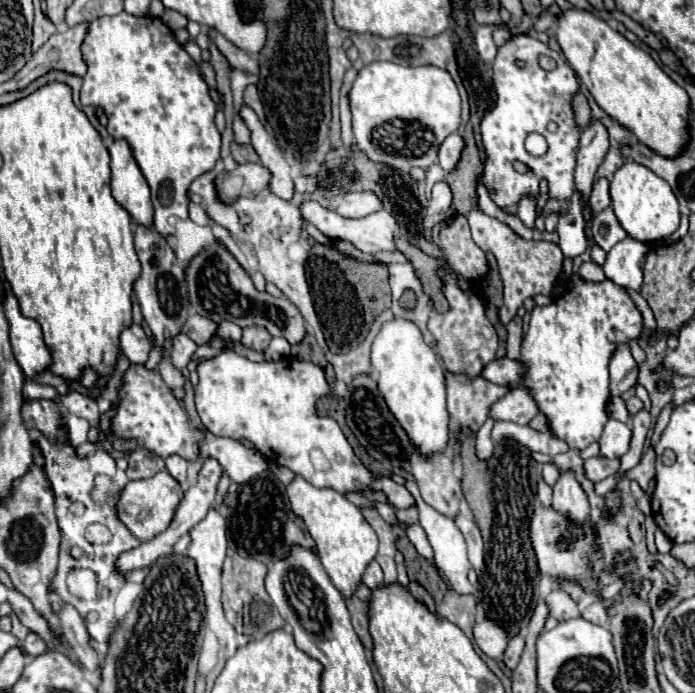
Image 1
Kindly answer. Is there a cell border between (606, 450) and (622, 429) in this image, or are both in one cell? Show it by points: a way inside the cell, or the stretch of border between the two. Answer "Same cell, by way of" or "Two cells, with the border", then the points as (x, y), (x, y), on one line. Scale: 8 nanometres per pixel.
Same cell, by way of (620, 442)

